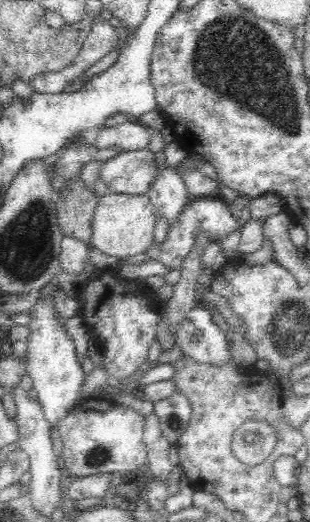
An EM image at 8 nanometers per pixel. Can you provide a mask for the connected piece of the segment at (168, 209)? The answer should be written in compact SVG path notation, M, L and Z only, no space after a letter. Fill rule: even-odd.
M168 166L158 170L156 182L152 182L152 188L148 188L148 198L156 214L166 218L172 226L180 220L180 214L184 214L190 194L184 176L176 168Z

